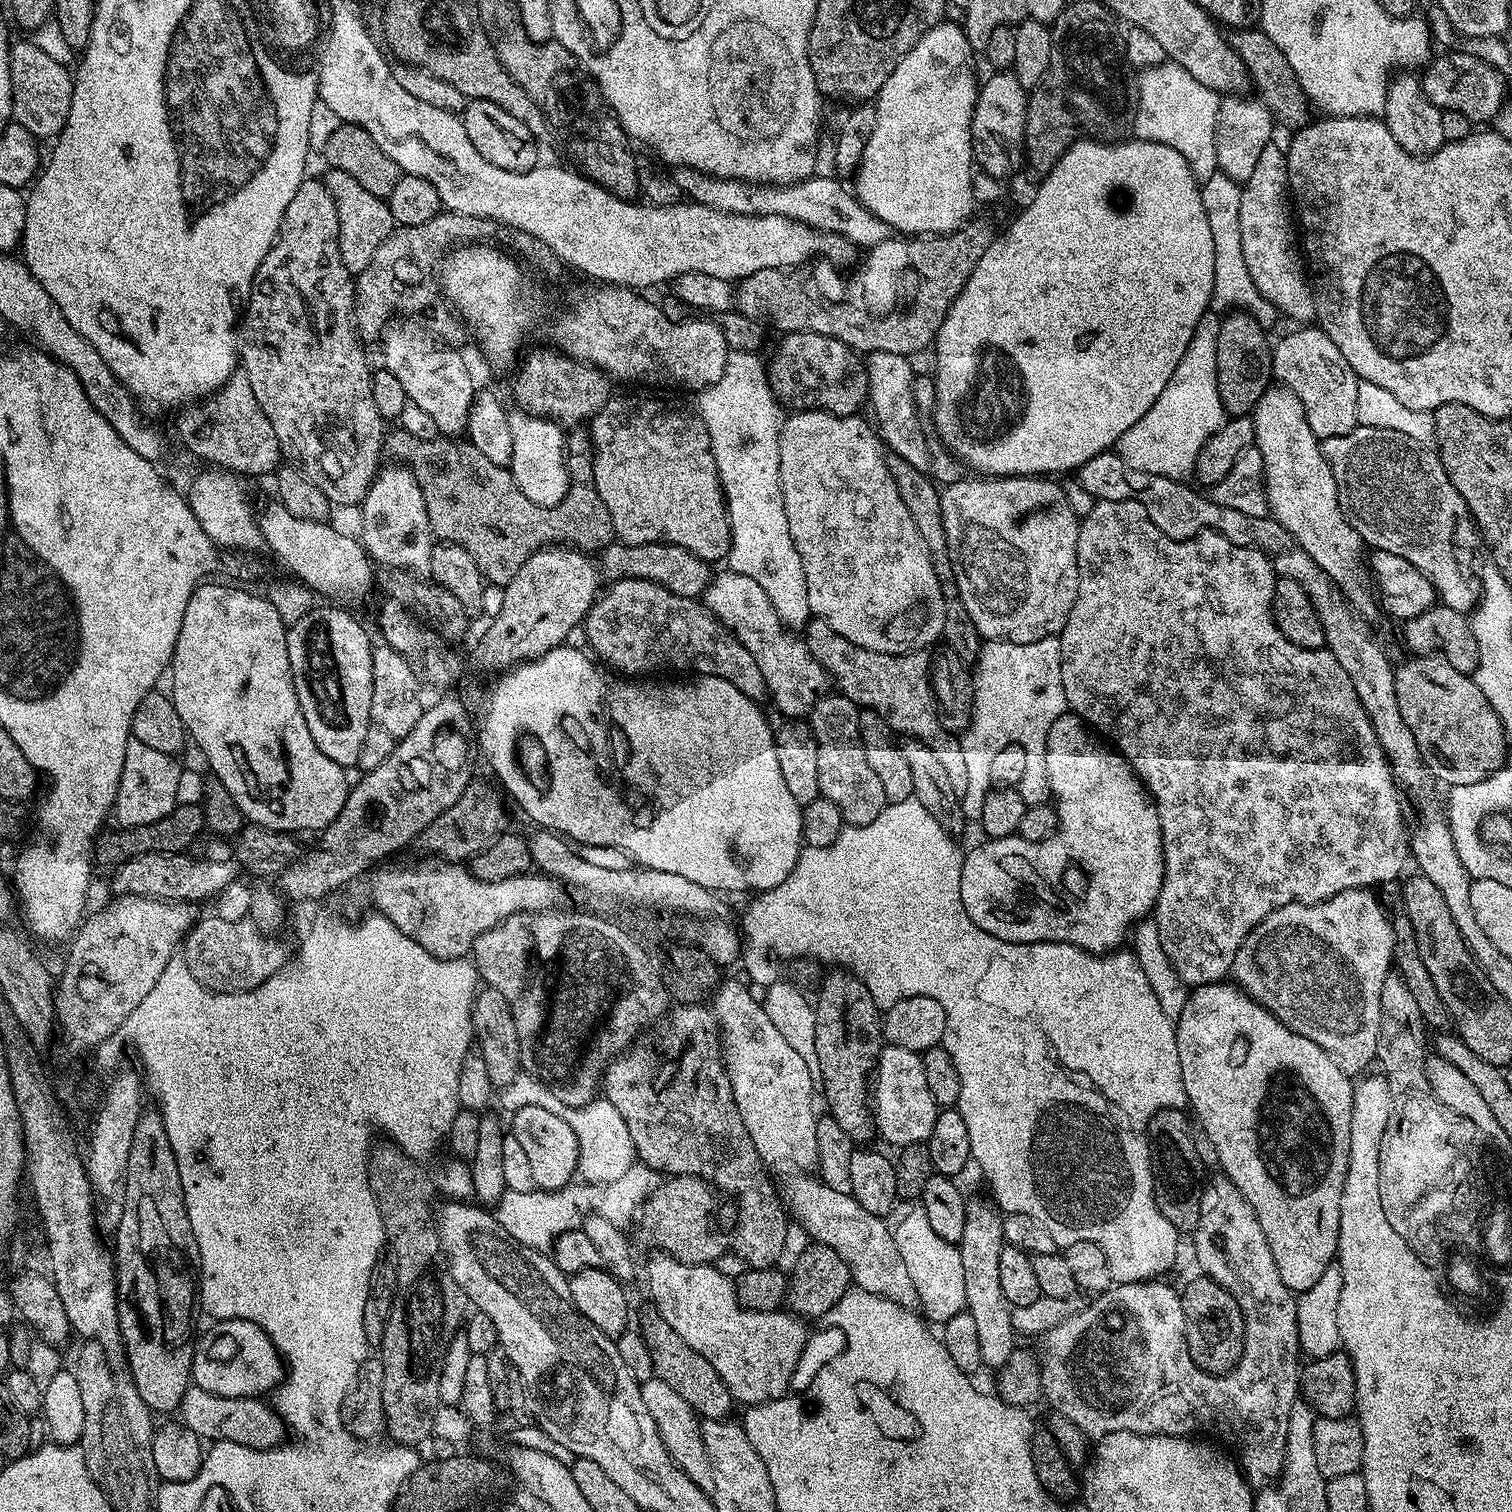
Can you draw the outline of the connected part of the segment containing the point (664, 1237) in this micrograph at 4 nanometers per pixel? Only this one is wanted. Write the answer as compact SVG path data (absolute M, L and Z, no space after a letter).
M672 1176L654 1189L644 1203L638 1216L640 1224L640 1240L650 1247L656 1248L657 1253L673 1256L683 1264L711 1264L717 1263L716 1259L724 1251L731 1249L736 1234L736 1205L731 1199L725 1198L711 1183L697 1176Z

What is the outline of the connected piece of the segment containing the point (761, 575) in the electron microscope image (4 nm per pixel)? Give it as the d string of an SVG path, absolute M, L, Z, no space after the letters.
M729 351L722 378L699 393L698 415L710 434L710 446L718 466L724 502L728 505L732 545L726 557L727 567L738 574L746 574L746 578L754 578L754 582L766 590L784 627L800 630L807 625L812 611L806 598L806 574L802 574L802 558L798 558L798 550L794 550L794 538L790 538L790 522L786 522L786 506L782 502L780 431L786 412L780 400L773 395L765 361L760 361L760 358L755 352Z

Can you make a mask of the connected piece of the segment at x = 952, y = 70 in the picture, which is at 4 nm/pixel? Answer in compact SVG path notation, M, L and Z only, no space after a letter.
M941 22L934 25L930 30L926 30L918 38L918 42L894 66L890 78L886 78L884 85L880 87L880 92L874 97L874 107L876 109L876 121L874 122L874 134L866 142L862 150L860 164L856 167L854 179L856 179L856 188L854 195L860 201L860 205L868 211L871 216L876 216L882 222L886 222L889 229L898 231L900 234L907 234L912 238L928 238L933 234L947 234L956 231L957 228L964 227L966 221L973 215L974 201L972 199L972 173L974 171L974 161L972 158L972 135L970 126L972 125L972 115L976 105L976 94L978 91L978 79L972 73L972 56L974 49L966 38L963 27L959 23L948 24Z

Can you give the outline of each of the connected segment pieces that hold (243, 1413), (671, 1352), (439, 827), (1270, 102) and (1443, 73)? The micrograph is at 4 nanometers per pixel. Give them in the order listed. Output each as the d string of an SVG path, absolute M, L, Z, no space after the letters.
M190 1386L186 1394L182 1394L178 1416L204 1442L229 1440L247 1448L275 1448L285 1443L286 1425L273 1405L263 1404L264 1402L255 1396L222 1398L218 1394L210 1394L206 1390Z
M651 1314L638 1325L639 1331L644 1337L646 1346L650 1350L652 1359L652 1371L655 1379L666 1382L670 1390L675 1390L686 1403L696 1412L696 1415L704 1420L722 1420L729 1415L728 1412L734 1407L734 1401L730 1390L720 1380L718 1370L702 1358L676 1333L669 1324L664 1321L664 1317L659 1314Z
M495 783L492 784L469 784L462 798L458 798L458 802L450 806L450 810L446 810L441 816L434 818L430 826L426 826L426 830L418 837L418 844L428 851L425 853L442 860L468 862L481 856L499 836L509 831L508 812L504 809L505 797L501 789Z
M1259 27L1235 29L1228 36L1228 44L1242 58L1242 62L1248 71L1248 78L1251 85L1256 88L1255 95L1264 101L1264 105L1270 110L1273 121L1284 128L1299 130L1305 128L1310 122L1308 108L1310 101L1305 96L1294 70L1290 70L1290 62L1286 62L1286 54L1270 42L1270 38Z
M1460 50L1453 56L1440 56L1434 60L1423 69L1425 72L1422 72L1424 97L1442 110L1458 110L1458 114L1466 114L1466 118L1473 122L1495 121L1506 99L1504 75L1485 60L1474 58L1466 50Z

